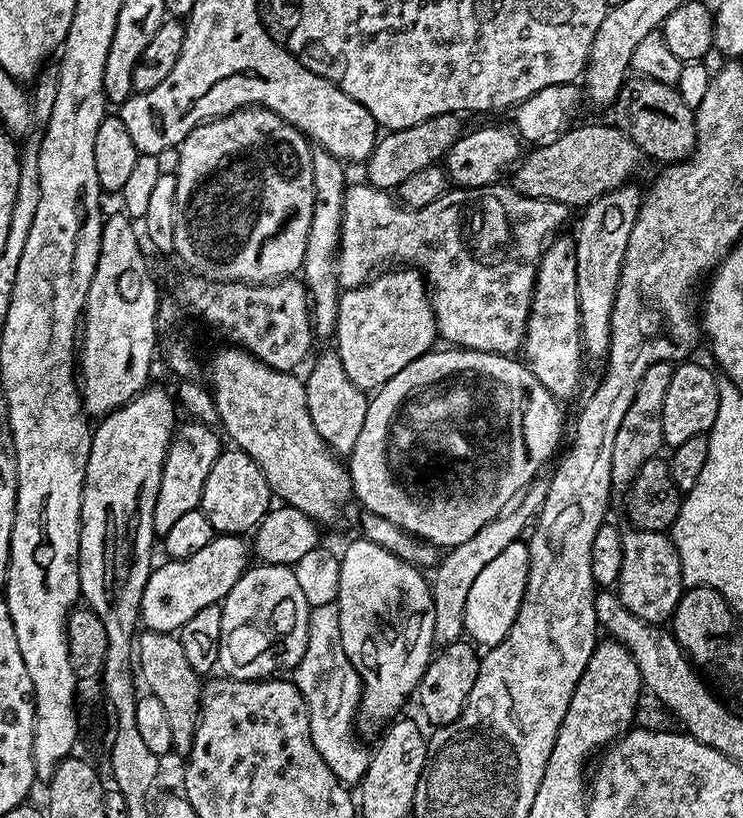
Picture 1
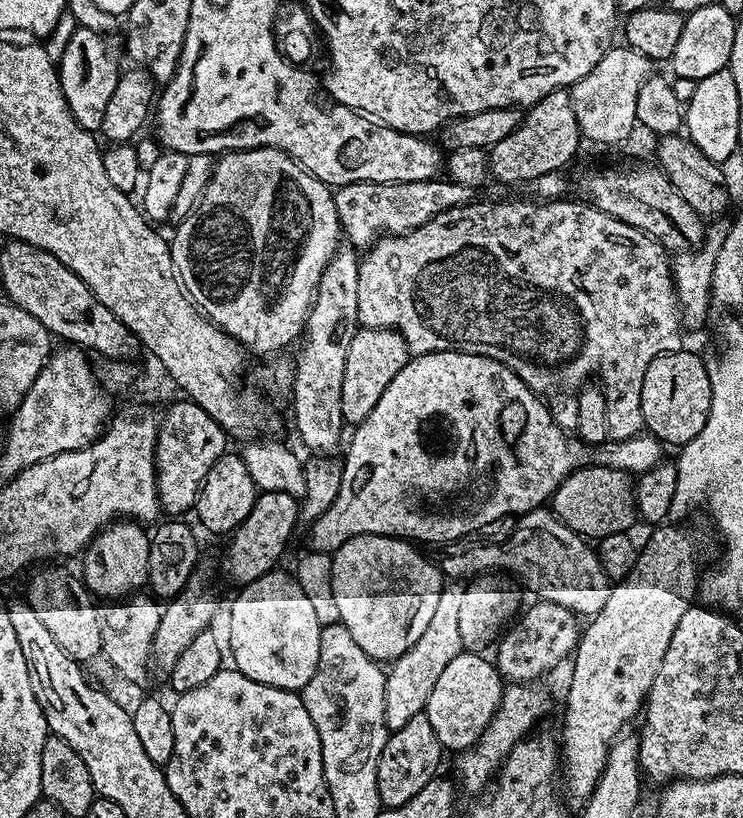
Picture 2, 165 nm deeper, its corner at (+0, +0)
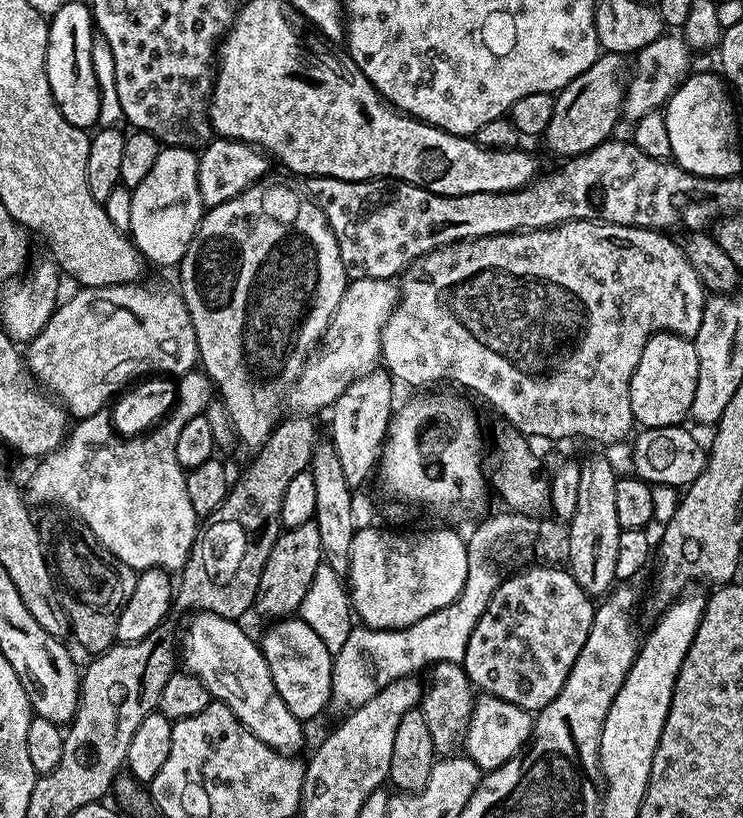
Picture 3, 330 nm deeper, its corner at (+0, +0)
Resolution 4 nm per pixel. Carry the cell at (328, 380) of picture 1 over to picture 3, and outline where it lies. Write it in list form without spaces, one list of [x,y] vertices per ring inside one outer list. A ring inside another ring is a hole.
[[[315,519],[297,528],[284,528],[270,550],[270,558],[266,558],[262,582],[258,582],[255,615],[269,616],[269,621],[275,622],[299,613],[302,598],[306,598],[306,590],[310,590],[310,582],[314,582],[314,574],[318,574],[318,566],[323,559],[322,538]]]

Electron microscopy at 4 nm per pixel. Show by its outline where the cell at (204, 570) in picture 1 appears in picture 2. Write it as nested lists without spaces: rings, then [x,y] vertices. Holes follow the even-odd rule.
[[[261,491],[256,497],[254,510],[231,533],[228,549],[224,552],[224,572],[236,583],[243,586],[262,578],[273,571],[284,556],[292,531],[300,520],[300,500],[290,494]]]

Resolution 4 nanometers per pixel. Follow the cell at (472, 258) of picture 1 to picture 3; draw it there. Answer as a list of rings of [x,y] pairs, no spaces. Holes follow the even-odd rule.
[[[570,220],[564,224],[554,225],[551,228],[530,229],[528,231],[508,232],[496,236],[478,237],[475,240],[466,240],[459,244],[447,244],[438,250],[434,250],[425,256],[419,256],[412,261],[407,268],[404,269],[398,280],[398,299],[396,307],[393,308],[391,314],[388,315],[386,326],[382,330],[382,342],[380,343],[380,354],[382,357],[383,367],[386,369],[393,381],[409,384],[410,387],[416,388],[412,390],[420,390],[423,384],[436,384],[439,380],[453,380],[456,384],[461,384],[464,388],[469,388],[472,392],[477,392],[484,400],[489,400],[498,411],[501,412],[503,419],[507,423],[514,425],[515,428],[523,436],[535,438],[541,436],[544,440],[560,440],[563,436],[581,436],[584,440],[597,440],[600,446],[607,446],[616,441],[623,441],[626,434],[631,428],[634,428],[632,411],[630,410],[630,378],[634,374],[634,370],[638,366],[638,358],[642,358],[642,350],[646,346],[646,342],[655,332],[673,332],[679,336],[695,338],[698,334],[698,326],[702,326],[702,310],[704,309],[704,301],[706,299],[706,289],[704,284],[698,278],[698,274],[694,274],[694,266],[690,266],[690,262],[686,258],[683,247],[679,243],[676,244],[663,231],[655,228],[636,228],[634,225],[618,225],[613,223],[601,223],[599,220]]]

